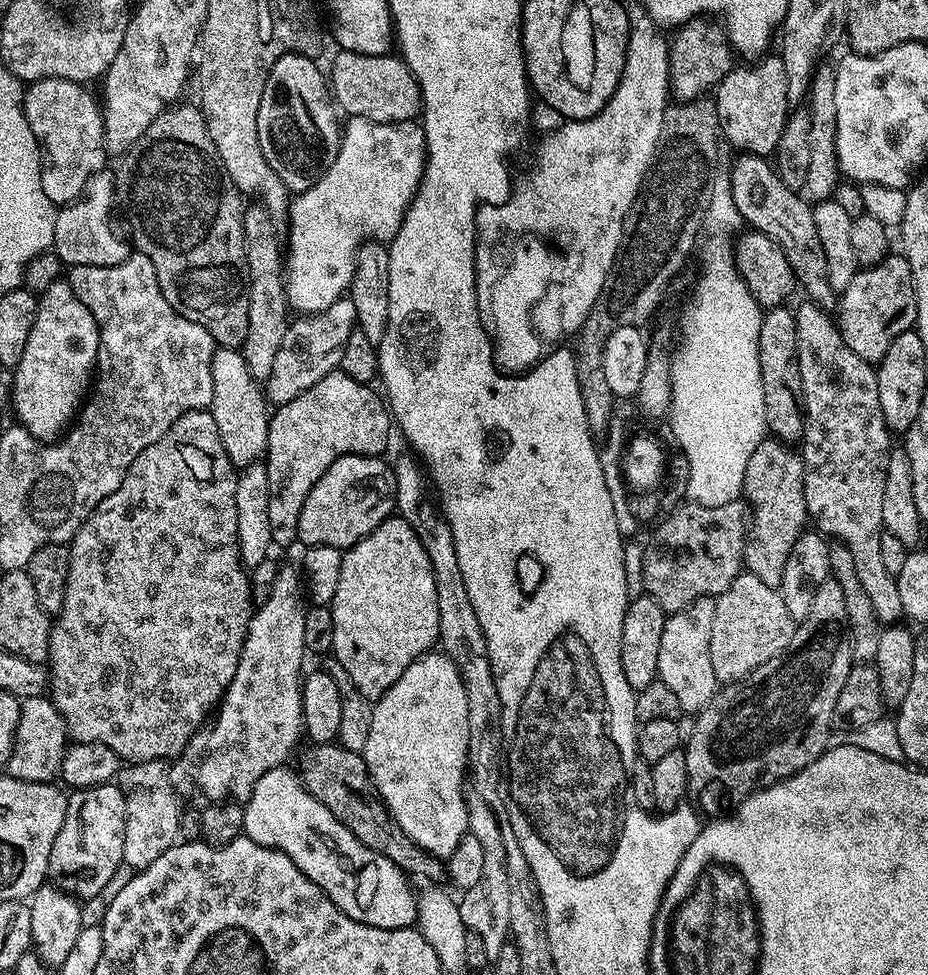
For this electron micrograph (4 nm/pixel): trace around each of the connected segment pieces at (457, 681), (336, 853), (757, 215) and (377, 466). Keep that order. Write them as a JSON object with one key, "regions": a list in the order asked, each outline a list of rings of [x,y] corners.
{"regions":[[[[429,650],[423,656],[418,657],[414,663],[404,671],[402,678],[386,690],[386,694],[375,701],[372,710],[372,721],[370,722],[370,738],[366,740],[366,746],[362,753],[368,772],[372,775],[372,781],[376,787],[376,793],[380,795],[384,805],[388,807],[388,813],[402,826],[402,830],[412,841],[421,848],[422,851],[428,852],[431,856],[437,858],[447,858],[456,853],[464,837],[469,835],[468,830],[468,796],[464,792],[464,778],[469,775],[468,767],[468,711],[466,710],[466,686],[460,677],[460,670],[451,657],[445,655],[440,650]]],[[[288,766],[270,770],[258,778],[250,798],[244,804],[243,835],[262,846],[276,848],[286,854],[286,858],[290,858],[290,862],[294,862],[294,866],[298,866],[298,870],[302,870],[310,882],[318,885],[334,902],[334,906],[338,906],[338,910],[342,910],[350,919],[375,928],[411,928],[416,924],[418,892],[412,889],[413,881],[402,869],[394,866],[390,858],[358,842],[358,838],[354,838],[354,834],[346,830],[346,826],[342,826],[342,822],[338,822],[338,818],[334,818],[334,814],[330,814],[322,802],[318,802],[318,798],[304,789],[299,775],[293,769],[291,772]]],[[[737,155],[732,164],[732,173],[726,176],[728,185],[732,187],[734,206],[738,206],[740,219],[749,229],[769,236],[786,254],[786,262],[790,262],[792,272],[796,276],[796,284],[804,287],[804,292],[811,303],[822,309],[832,310],[837,307],[838,293],[830,286],[830,277],[826,274],[826,254],[822,251],[822,242],[818,239],[818,226],[814,226],[813,205],[799,191],[787,188],[775,167],[763,156]]],[[[343,456],[332,463],[330,470],[314,482],[314,490],[306,494],[306,506],[302,506],[302,514],[298,518],[298,540],[301,545],[347,550],[393,515],[396,507],[396,473],[382,461],[380,456]]]]}

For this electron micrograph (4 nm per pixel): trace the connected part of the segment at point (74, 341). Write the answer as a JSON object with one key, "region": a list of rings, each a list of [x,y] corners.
{"region":[[[67,279],[54,282],[50,290],[39,293],[34,326],[26,341],[22,362],[18,362],[11,373],[15,419],[34,439],[55,441],[73,423],[93,383],[99,345],[98,322],[94,322],[94,314],[82,306]]]}

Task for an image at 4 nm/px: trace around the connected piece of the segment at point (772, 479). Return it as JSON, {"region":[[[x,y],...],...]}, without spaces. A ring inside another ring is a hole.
{"region":[[[766,438],[750,454],[750,462],[746,462],[742,496],[750,505],[750,531],[744,546],[744,568],[774,589],[779,589],[786,558],[790,558],[794,542],[798,542],[809,523],[804,497],[804,462],[799,451],[792,451],[796,450],[784,441]]]}

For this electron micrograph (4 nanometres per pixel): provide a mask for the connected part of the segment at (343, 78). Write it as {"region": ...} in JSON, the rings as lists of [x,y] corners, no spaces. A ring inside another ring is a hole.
{"region":[[[343,50],[335,54],[337,56],[332,60],[332,76],[330,72],[330,91],[341,113],[348,112],[349,117],[361,116],[370,122],[383,124],[397,124],[403,120],[415,121],[421,115],[420,87],[414,74],[406,67],[399,55],[371,56]]]}

